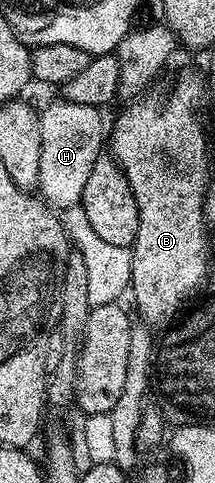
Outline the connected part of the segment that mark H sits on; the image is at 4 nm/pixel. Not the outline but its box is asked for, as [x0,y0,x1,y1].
[38,97,106,209]

